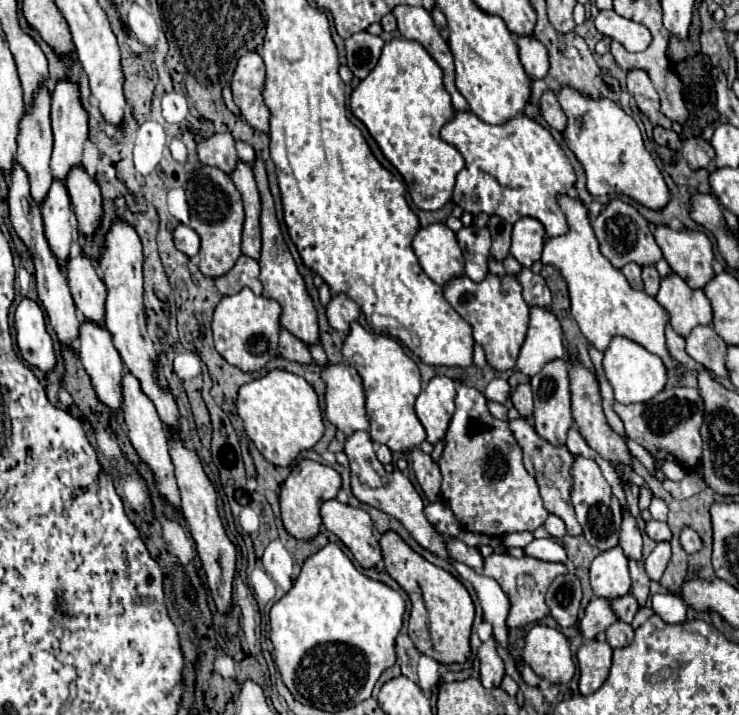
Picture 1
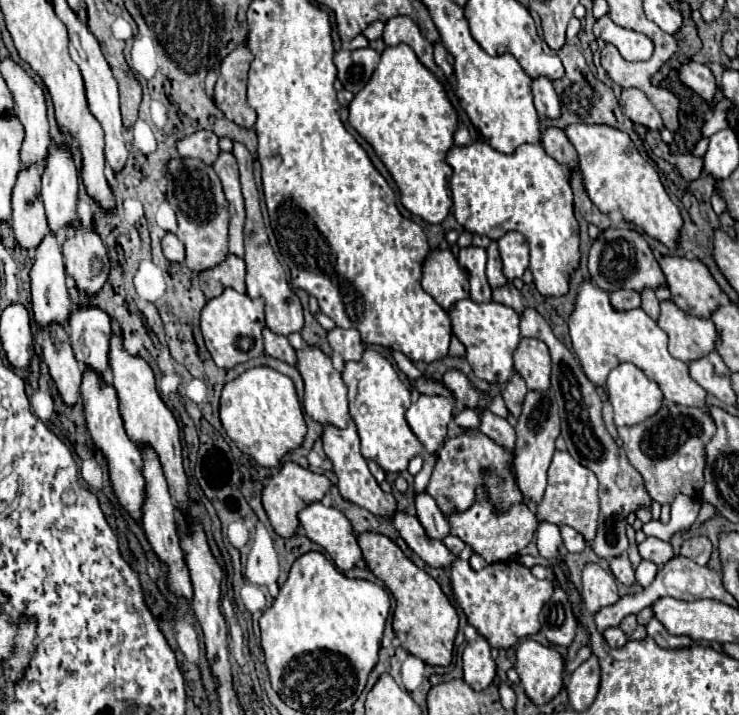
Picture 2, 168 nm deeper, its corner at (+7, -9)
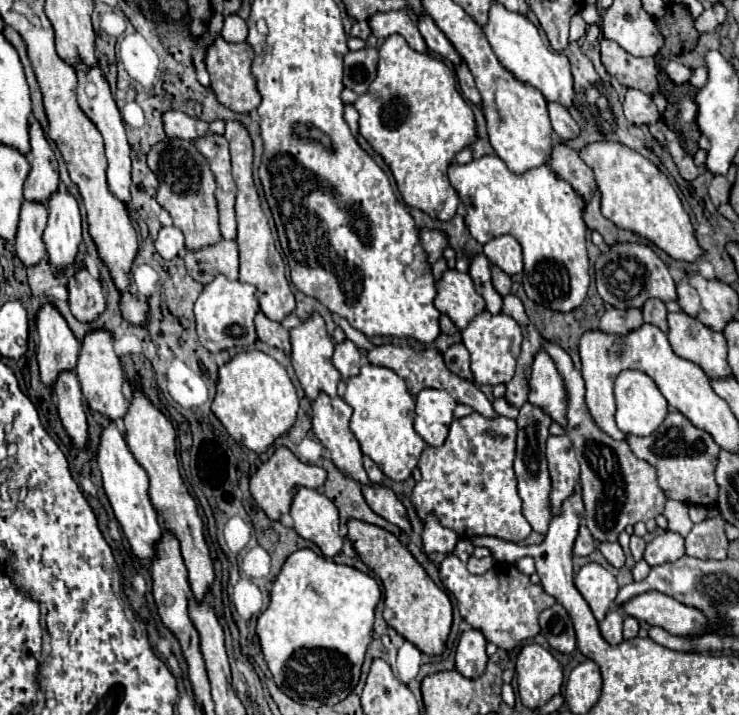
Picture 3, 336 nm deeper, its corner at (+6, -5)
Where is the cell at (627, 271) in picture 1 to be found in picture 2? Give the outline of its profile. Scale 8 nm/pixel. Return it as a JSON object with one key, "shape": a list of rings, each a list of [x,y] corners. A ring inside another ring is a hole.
{"shape":[[[617,289],[611,293],[611,301],[615,309],[635,309],[641,305],[639,293],[633,289]]]}

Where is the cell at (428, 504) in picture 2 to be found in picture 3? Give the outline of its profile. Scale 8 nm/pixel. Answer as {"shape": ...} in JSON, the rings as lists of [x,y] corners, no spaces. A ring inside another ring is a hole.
{"shape":[[[428,517],[424,523],[424,533],[422,533],[422,541],[424,541],[424,551],[426,553],[452,553],[456,547],[456,533],[452,529],[446,529],[442,525],[438,525],[436,517]]]}

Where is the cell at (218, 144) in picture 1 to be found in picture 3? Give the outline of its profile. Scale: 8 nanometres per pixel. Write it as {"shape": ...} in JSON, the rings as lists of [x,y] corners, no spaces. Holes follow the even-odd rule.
{"shape":[[[164,111],[162,123],[164,123],[164,131],[168,137],[182,137],[186,141],[194,141],[208,133],[206,121],[190,117],[182,111]]]}

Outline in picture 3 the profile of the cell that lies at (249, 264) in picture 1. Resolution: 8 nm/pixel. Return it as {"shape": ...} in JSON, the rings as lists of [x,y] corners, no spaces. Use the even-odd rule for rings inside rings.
{"shape":[[[220,239],[214,245],[190,251],[186,249],[184,255],[186,271],[192,279],[206,285],[210,283],[218,273],[226,275],[228,279],[238,277],[238,245],[236,241]]]}

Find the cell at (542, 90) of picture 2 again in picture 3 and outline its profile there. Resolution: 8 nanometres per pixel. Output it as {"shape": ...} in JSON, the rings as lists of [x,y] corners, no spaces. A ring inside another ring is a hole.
{"shape":[[[548,103],[548,111],[550,111],[552,127],[554,127],[556,135],[558,135],[564,143],[580,135],[580,127],[578,127],[576,121],[570,117],[570,113],[568,113],[566,109],[562,109],[562,105]]]}

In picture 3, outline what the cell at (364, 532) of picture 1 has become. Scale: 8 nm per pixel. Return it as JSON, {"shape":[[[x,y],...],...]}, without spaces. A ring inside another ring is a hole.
{"shape":[[[300,487],[292,497],[290,517],[294,531],[320,547],[326,557],[334,557],[342,549],[342,537],[338,535],[338,509],[330,505],[330,499],[316,489]]]}

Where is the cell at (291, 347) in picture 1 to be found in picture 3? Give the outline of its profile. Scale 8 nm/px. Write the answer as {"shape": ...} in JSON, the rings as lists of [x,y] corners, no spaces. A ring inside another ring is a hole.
{"shape":[[[262,311],[256,315],[254,323],[256,323],[256,333],[258,333],[260,341],[264,341],[264,343],[268,343],[272,347],[282,349],[286,355],[290,353],[290,335],[288,335],[288,331],[280,323],[268,319]]]}

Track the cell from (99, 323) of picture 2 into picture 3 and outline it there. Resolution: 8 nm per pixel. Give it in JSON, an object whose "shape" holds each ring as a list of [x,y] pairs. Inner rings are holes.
{"shape":[[[104,329],[92,331],[84,337],[80,357],[78,357],[78,365],[76,365],[76,377],[80,381],[82,395],[88,401],[88,407],[92,411],[108,417],[110,421],[122,419],[126,415],[128,401],[122,395],[122,383],[124,383],[122,365],[120,365],[118,355],[114,353],[114,339],[108,331],[104,331]]]}

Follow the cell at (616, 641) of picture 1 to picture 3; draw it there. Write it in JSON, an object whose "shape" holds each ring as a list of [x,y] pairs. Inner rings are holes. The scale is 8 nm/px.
{"shape":[[[610,609],[606,619],[600,621],[600,633],[610,645],[622,643],[622,613],[618,609]]]}

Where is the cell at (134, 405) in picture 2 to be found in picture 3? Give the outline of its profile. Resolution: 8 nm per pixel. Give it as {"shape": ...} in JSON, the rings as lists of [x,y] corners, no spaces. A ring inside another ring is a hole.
{"shape":[[[136,389],[132,395],[132,405],[124,417],[126,425],[126,443],[134,455],[134,459],[140,463],[140,467],[148,473],[150,487],[148,487],[148,497],[162,521],[164,531],[174,535],[180,543],[182,559],[188,569],[188,583],[192,587],[194,599],[200,603],[212,589],[214,583],[214,567],[212,559],[204,541],[204,525],[198,515],[196,503],[192,495],[188,493],[180,469],[178,469],[178,457],[176,457],[176,431],[166,419],[142,393],[142,389]]]}

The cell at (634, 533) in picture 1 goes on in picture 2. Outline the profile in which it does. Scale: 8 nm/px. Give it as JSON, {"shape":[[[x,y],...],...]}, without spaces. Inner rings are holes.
{"shape":[[[525,307],[521,313],[521,335],[537,337],[547,343],[551,351],[553,371],[551,371],[551,389],[555,391],[561,415],[561,437],[567,443],[569,455],[581,465],[589,467],[599,479],[599,499],[601,499],[601,525],[597,529],[597,537],[593,541],[593,551],[603,559],[619,557],[627,551],[629,541],[625,535],[627,515],[635,511],[639,505],[651,505],[651,497],[643,487],[643,477],[629,465],[627,455],[621,447],[615,445],[611,435],[605,431],[605,423],[601,419],[601,399],[595,391],[595,385],[585,377],[581,363],[573,357],[573,353],[553,335],[551,327],[543,319],[541,313],[533,307]]]}

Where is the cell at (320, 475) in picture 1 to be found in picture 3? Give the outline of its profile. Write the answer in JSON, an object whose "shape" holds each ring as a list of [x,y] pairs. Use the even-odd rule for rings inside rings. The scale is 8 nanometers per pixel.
{"shape":[[[278,447],[268,461],[264,461],[256,473],[250,477],[250,493],[254,501],[260,505],[260,509],[272,519],[278,521],[280,515],[290,511],[290,501],[294,497],[294,491],[298,487],[308,487],[308,489],[318,489],[326,481],[326,471],[322,467],[302,463],[288,447]]]}

